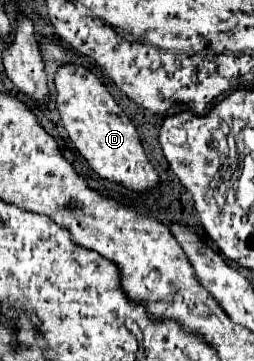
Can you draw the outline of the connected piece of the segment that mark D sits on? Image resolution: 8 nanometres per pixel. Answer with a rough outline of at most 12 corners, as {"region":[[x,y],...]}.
{"region":[[55,72],[55,106],[101,178],[157,186],[135,126],[95,74]]}

